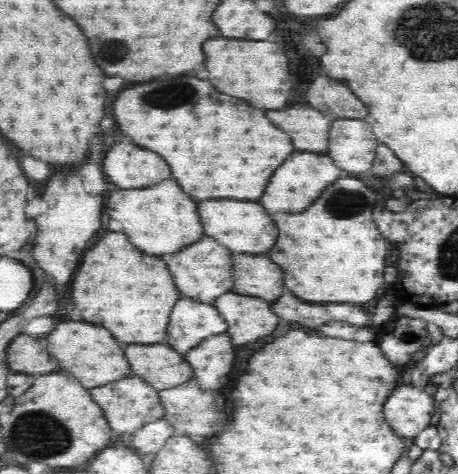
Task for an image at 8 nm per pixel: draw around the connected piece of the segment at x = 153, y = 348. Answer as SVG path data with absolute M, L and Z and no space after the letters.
M166 342L153 345L130 344L124 346L124 354L132 373L147 382L157 391L164 390L186 382L193 376L190 365L184 360L183 354L176 352Z

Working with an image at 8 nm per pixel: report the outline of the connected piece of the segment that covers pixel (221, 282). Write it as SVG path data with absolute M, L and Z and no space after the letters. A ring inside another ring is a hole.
M202 236L198 242L170 254L164 258L168 262L170 272L174 274L174 284L182 295L202 304L213 304L214 299L226 290L232 288L232 274L230 274L230 252L220 244L212 242L212 238Z

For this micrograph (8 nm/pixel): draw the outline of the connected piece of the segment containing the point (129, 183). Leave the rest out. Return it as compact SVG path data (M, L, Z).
M130 142L112 144L102 160L101 171L107 182L120 189L141 189L170 178L170 170L158 154Z

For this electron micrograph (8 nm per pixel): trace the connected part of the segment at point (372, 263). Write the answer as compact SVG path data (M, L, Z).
M338 177L332 184L328 184L320 196L300 214L276 214L272 216L276 228L278 228L278 238L274 246L268 250L268 256L282 266L284 274L284 286L292 290L296 296L310 300L310 302L344 302L350 304L363 304L380 298L384 290L383 269L384 264L388 264L386 254L391 254L386 250L390 246L386 242L381 232L376 230L372 222L372 202L364 196L368 190L364 182L356 178Z

